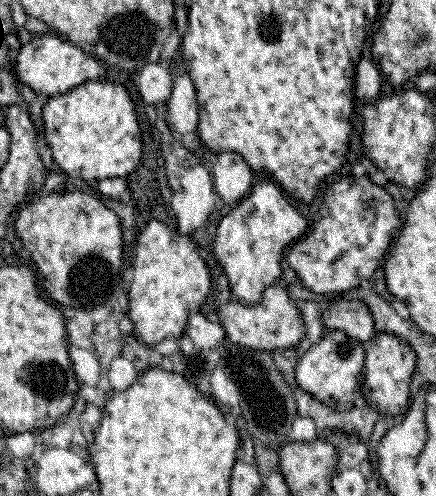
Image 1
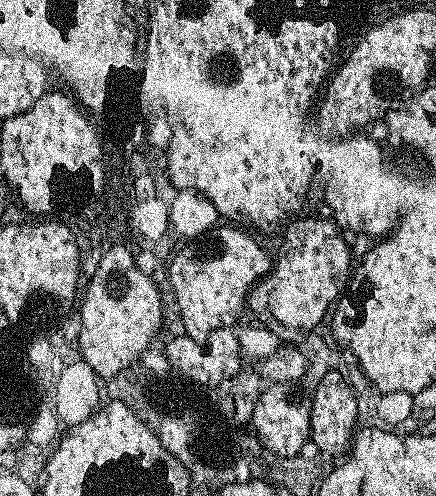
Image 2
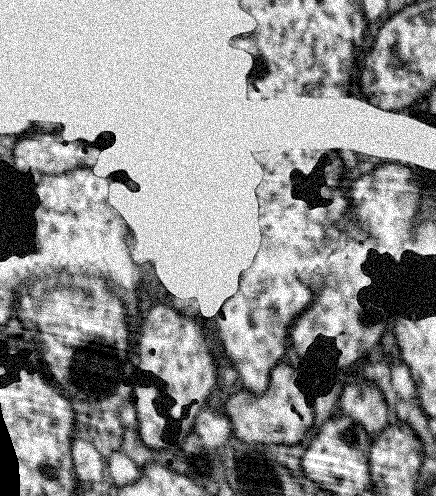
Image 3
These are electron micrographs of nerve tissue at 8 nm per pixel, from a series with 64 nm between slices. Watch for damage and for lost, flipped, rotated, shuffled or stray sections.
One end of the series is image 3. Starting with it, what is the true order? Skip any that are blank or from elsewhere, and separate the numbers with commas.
3, 1, 2

